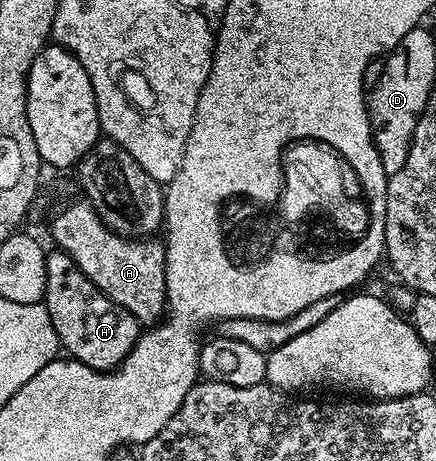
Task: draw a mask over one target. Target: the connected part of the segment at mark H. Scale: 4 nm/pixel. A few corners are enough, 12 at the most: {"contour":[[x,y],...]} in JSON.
{"contour":[[65,251],[42,300],[61,348],[115,371],[142,325]]}

